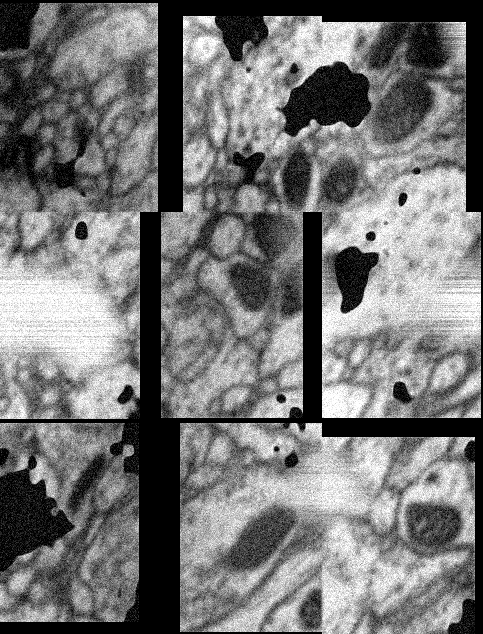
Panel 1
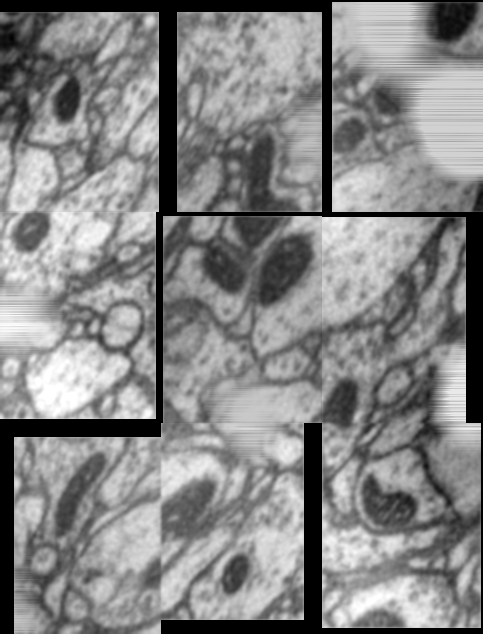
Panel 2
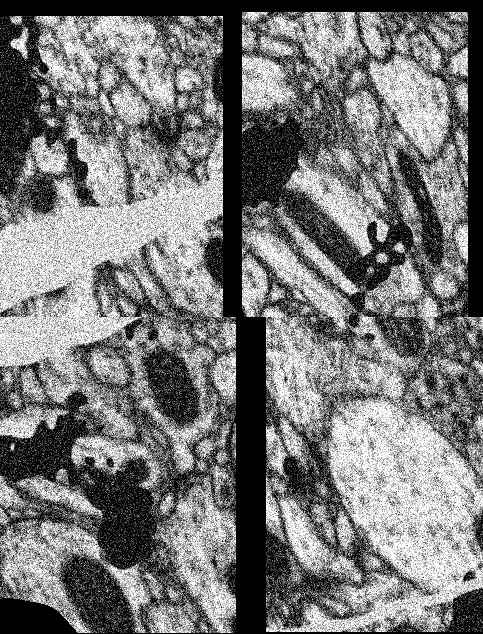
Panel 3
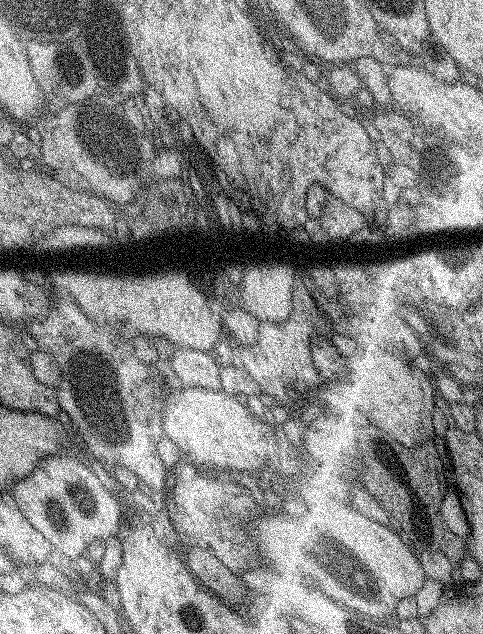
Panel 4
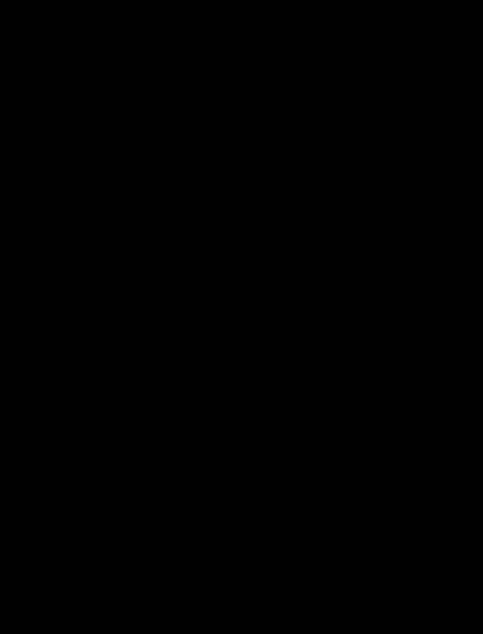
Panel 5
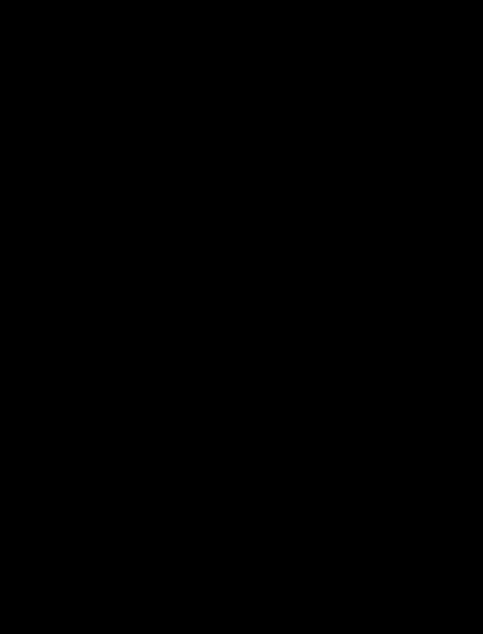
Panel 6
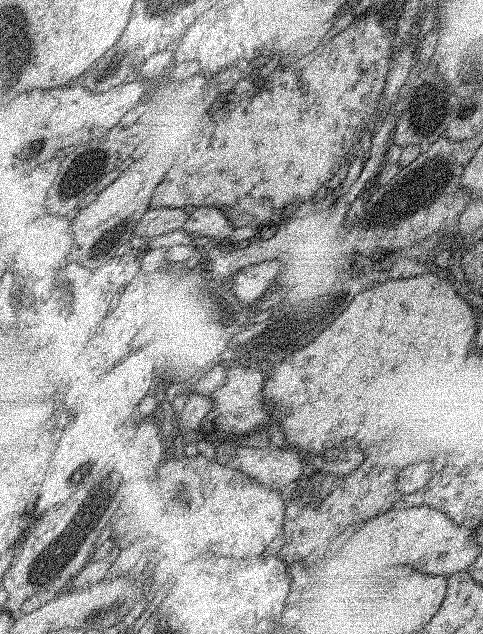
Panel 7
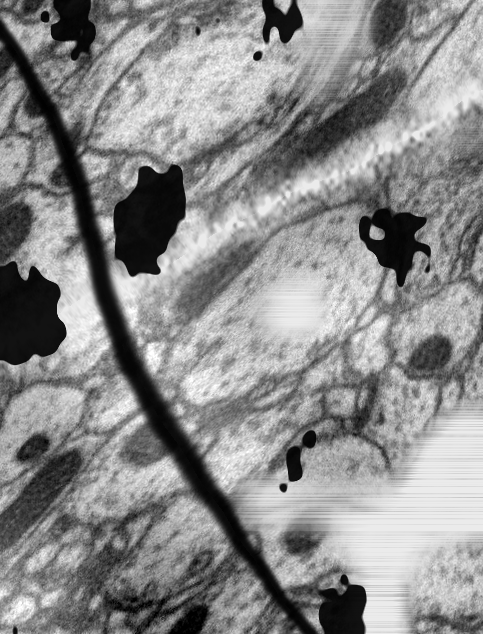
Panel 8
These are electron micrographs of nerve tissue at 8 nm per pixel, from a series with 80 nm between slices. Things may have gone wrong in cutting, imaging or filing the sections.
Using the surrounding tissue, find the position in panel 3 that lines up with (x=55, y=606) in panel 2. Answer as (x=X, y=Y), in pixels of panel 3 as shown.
(x=423, y=314)

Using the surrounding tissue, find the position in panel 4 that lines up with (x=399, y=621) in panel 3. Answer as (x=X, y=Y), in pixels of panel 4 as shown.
(x=78, y=352)

